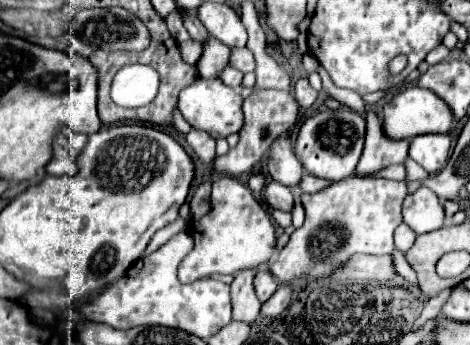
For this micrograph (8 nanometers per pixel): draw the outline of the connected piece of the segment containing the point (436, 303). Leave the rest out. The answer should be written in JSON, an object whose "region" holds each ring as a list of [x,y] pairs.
{"region":[[[444,290],[444,292],[440,292],[440,296],[434,296],[424,304],[420,318],[414,323],[415,329],[423,326],[428,320],[432,320],[436,314],[442,312],[442,304],[444,304],[444,300],[448,300],[448,294],[450,294],[450,290]]]}

